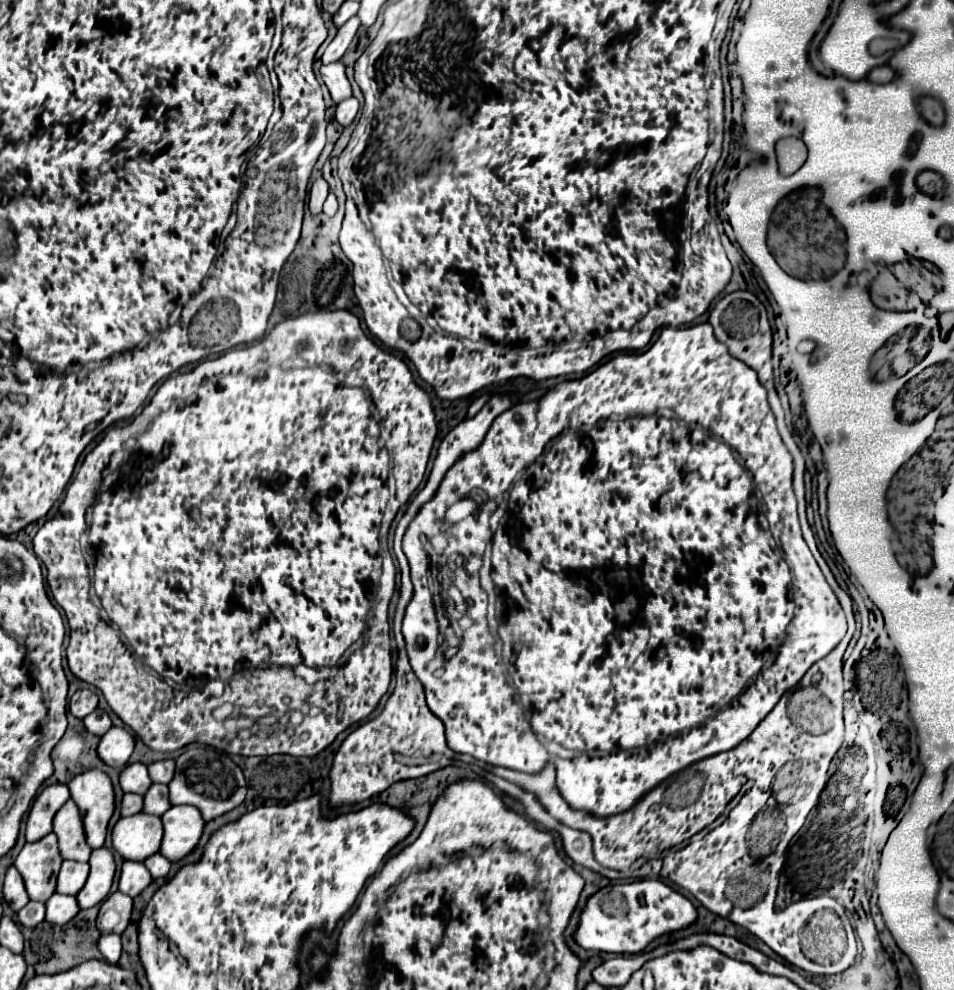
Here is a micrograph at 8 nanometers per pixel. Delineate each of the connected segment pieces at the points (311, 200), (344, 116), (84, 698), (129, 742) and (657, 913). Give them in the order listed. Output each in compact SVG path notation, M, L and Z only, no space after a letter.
M316 178L312 182L312 188L310 188L310 194L308 194L308 204L310 204L310 212L312 214L320 214L322 212L322 204L326 200L330 192L330 186L324 178Z
M352 96L352 98L346 98L344 102L340 102L338 106L336 106L336 120L342 124L342 126L348 126L348 124L352 124L352 120L354 120L354 116L358 114L358 100Z
M78 690L72 700L70 700L70 712L76 718L86 718L88 714L92 714L92 710L96 710L98 706L98 696L92 690Z
M112 726L98 744L98 756L112 768L124 768L134 750L134 736L124 728Z
M650 878L628 884L614 884L598 890L588 900L574 938L586 950L638 954L658 936L684 930L694 924L696 918L698 912L688 898L684 898L661 880Z

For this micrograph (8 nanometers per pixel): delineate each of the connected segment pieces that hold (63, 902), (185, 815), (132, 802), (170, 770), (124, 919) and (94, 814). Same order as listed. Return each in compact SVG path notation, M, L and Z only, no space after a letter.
M52 894L52 898L46 902L46 920L50 924L64 924L70 922L80 912L76 896L64 896L64 894Z
M172 806L164 816L164 840L160 854L170 862L178 862L188 856L200 842L206 822L202 820L200 810L192 806Z
M124 794L124 798L122 798L122 816L134 816L138 812L142 812L142 796Z
M162 760L162 762L154 762L148 766L152 782L158 782L158 784L170 784L174 776L174 768L176 768L174 760Z
M114 892L102 902L96 926L102 934L112 932L122 934L130 922L130 914L132 914L132 898L124 896L122 892Z
M86 770L72 778L68 788L72 800L80 808L88 846L90 848L104 846L108 822L116 808L114 788L108 774L102 770Z

